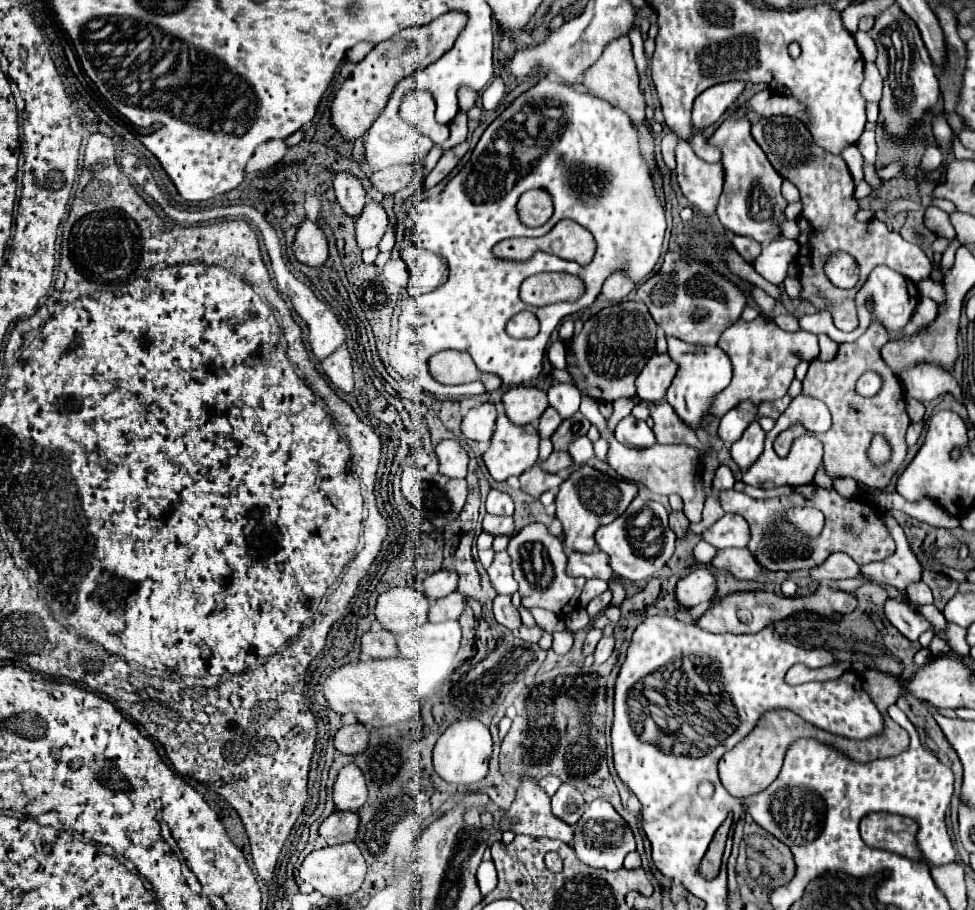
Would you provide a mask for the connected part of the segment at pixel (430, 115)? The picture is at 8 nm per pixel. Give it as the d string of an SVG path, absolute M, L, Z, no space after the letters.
M410 91L400 107L400 115L434 143L444 143L450 135L448 125L438 125L434 119L434 101L426 91Z

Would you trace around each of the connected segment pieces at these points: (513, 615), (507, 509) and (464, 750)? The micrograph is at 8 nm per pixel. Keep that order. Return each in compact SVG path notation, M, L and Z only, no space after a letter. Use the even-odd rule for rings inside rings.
M498 595L494 599L494 615L496 621L508 629L518 629L522 625L520 621L520 611L512 605L512 597L510 595Z
M490 491L488 497L486 497L486 511L490 515L512 515L514 513L514 503L506 493Z
M464 719L452 723L438 739L432 755L434 771L446 781L454 785L470 785L488 775L488 763L492 755L492 735L486 725L478 719Z

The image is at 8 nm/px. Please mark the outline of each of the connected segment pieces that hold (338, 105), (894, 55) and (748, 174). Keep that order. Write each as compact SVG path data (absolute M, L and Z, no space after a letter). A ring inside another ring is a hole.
M446 13L442 17L438 17L436 21L422 25L422 27L414 27L414 29L404 29L400 33L396 33L394 37L390 37L388 41L380 43L378 47L374 47L366 59L362 59L352 75L342 83L342 87L338 89L334 101L332 101L332 127L342 135L344 141L354 143L356 139L364 137L366 131L372 127L372 123L378 119L378 115L382 113L382 109L386 107L386 101L392 93L392 89L396 87L396 83L400 79L404 79L406 75L412 75L418 67L424 69L430 63L434 63L436 59L442 57L442 53L446 53L454 41L456 35L464 29L466 25L466 15L462 13Z
M898 5L888 7L880 17L876 17L876 23L874 23L870 35L878 47L876 65L884 79L884 95L880 101L880 119L884 121L884 127L890 135L908 137L912 125L940 97L940 87L938 87L938 79L932 69L932 59L928 57L928 51L918 37L916 23L912 19L908 19L908 15L902 13L902 9Z
M730 115L710 137L710 143L714 143L714 147L722 151L722 167L724 167L724 189L718 199L716 215L724 225L724 229L736 235L752 237L758 243L766 245L780 235L780 223L784 221L786 201L780 193L780 185L784 179L774 171L770 161L766 159L766 153L758 147L758 143L754 143L750 127L752 125L746 117ZM764 207L772 207L772 217L758 219L760 209Z

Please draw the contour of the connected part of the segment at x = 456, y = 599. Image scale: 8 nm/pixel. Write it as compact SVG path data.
M454 591L450 595L446 595L446 599L438 599L430 603L430 623L440 623L440 621L448 621L448 619L458 619L462 615L466 607L466 599L462 593Z

